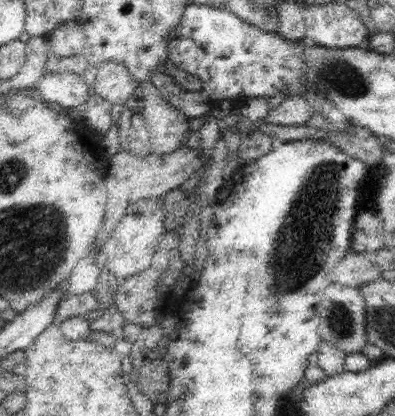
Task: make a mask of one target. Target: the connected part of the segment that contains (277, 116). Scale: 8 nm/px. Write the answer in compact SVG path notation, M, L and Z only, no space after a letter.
M291 95L286 97L279 107L269 108L268 114L264 119L267 124L303 126L311 119L311 115L314 115L314 109L304 95Z

